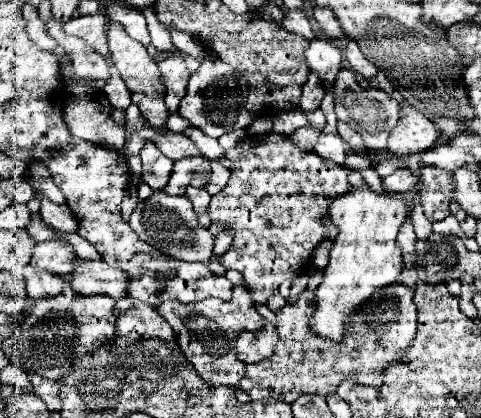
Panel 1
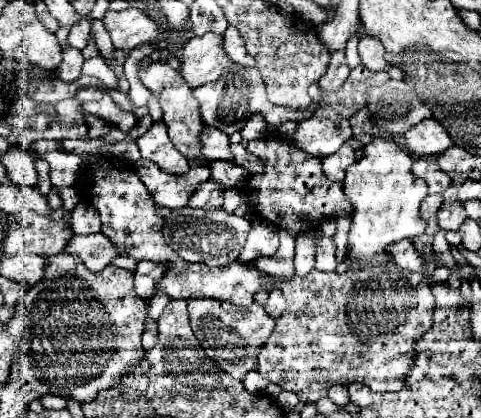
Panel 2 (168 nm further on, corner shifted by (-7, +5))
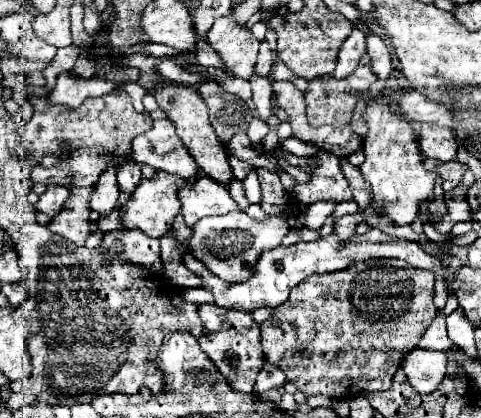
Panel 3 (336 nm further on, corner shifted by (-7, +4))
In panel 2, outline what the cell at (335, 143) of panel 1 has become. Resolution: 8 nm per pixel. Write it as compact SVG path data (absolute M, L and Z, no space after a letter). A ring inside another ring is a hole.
M344 143L344 147L340 147L340 151L336 151L336 153L330 155L330 157L324 157L322 167L324 167L324 173L326 173L326 177L328 177L330 181L342 183L346 169L348 169L354 161L356 161L356 159L354 159L354 149L352 149L348 143Z

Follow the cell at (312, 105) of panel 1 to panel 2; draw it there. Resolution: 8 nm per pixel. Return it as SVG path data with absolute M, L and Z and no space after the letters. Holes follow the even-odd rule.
M332 51L330 67L328 67L326 75L318 81L318 87L324 89L324 91L336 91L336 89L340 89L344 85L348 73L350 73L350 67L346 63L344 51Z

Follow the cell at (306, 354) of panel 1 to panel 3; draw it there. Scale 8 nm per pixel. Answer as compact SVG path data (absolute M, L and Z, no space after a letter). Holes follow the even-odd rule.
M394 258L392 260L368 260L368 262L362 262L362 264L354 264L354 266L346 268L344 272L336 272L336 274L308 276L308 280L302 280L300 284L296 284L296 288L292 288L292 292L290 292L290 298L284 304L280 304L280 308L274 308L272 316L262 322L262 326L260 326L260 330L262 330L262 350L266 354L266 360L270 364L278 366L286 374L286 380L294 382L294 386L300 392L304 392L306 396L324 394L328 398L346 398L346 396L352 396L352 394L358 394L358 392L388 390L390 384L392 384L392 376L398 370L398 366L402 364L406 352L410 352L412 348L418 346L426 328L430 326L434 316L438 314L438 310L432 304L432 296L434 296L434 274L414 270L408 262L394 260Z

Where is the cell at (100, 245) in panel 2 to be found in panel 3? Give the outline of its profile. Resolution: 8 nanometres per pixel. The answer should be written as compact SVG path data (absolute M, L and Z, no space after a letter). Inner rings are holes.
M114 230L104 236L104 240L100 244L100 252L108 254L116 242L122 244L118 258L130 260L132 264L138 264L144 268L150 266L152 272L162 272L158 238L146 236L142 230Z

